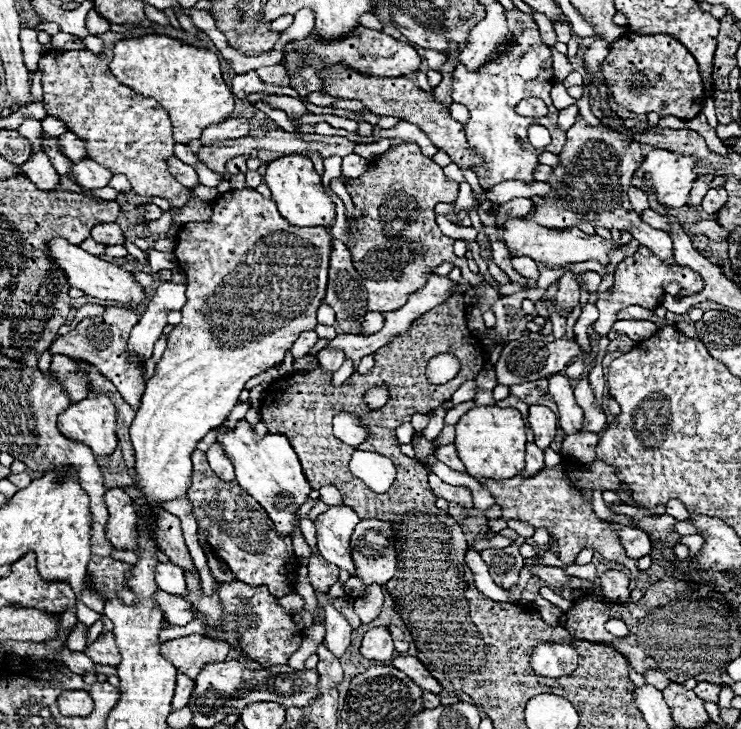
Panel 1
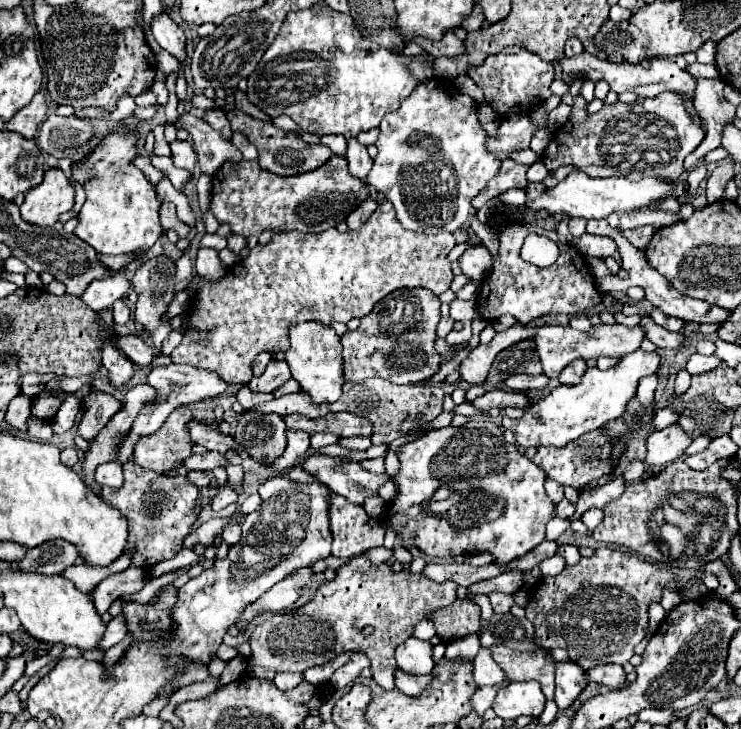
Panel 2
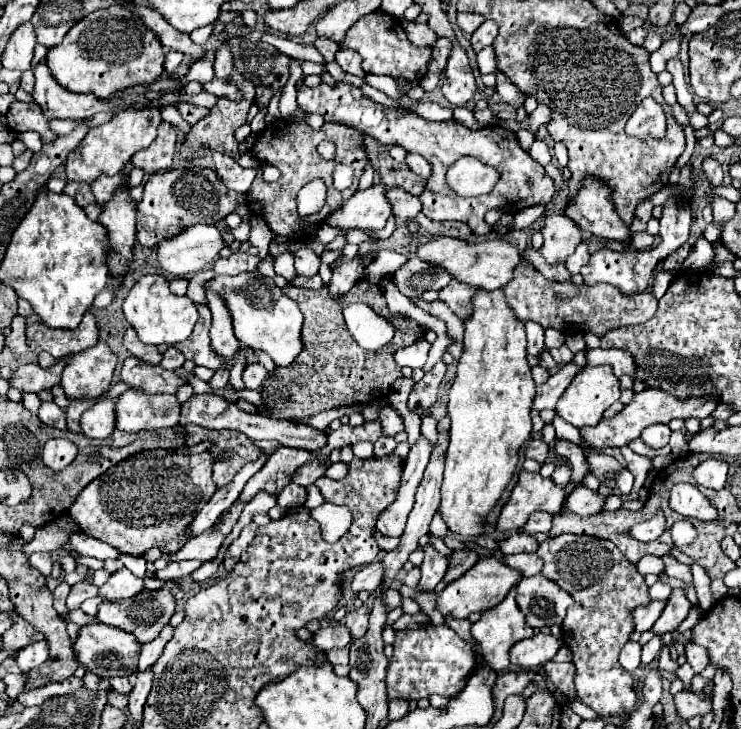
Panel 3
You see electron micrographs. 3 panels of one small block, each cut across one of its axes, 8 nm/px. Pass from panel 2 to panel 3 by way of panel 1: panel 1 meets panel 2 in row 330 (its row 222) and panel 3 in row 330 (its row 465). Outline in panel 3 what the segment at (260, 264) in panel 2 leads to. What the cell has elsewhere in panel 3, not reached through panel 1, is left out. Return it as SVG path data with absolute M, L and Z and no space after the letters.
M148 274L142 276L134 288L130 290L130 294L124 300L124 316L128 320L128 324L138 332L138 338L146 344L178 344L182 340L186 340L192 334L194 322L198 320L198 308L196 304L188 298L188 296L176 296L170 292L166 278L156 276L156 274Z

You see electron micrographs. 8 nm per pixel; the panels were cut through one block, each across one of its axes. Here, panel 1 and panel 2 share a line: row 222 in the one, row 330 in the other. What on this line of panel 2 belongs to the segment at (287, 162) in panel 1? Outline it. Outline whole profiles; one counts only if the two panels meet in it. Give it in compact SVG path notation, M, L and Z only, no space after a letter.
M302 322L290 326L290 348L284 354L286 364L290 366L292 378L300 384L314 404L334 402L342 394L344 370L342 370L342 344L336 332L330 326L320 326L318 322Z

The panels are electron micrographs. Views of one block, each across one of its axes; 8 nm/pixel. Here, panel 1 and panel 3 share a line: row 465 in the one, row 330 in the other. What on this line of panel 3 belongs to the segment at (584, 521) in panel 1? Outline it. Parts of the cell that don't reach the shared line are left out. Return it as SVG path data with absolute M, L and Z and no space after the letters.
M522 260L514 271L514 278L506 286L506 302L518 316L518 320L528 322L540 322L544 328L556 328L562 332L568 332L572 326L578 326L578 330L590 330L596 336L606 334L606 330L612 330L614 326L628 326L628 324L642 324L650 320L656 314L656 298L650 292L640 294L620 294L610 284L598 284L598 286L576 286L572 282L550 282L528 260Z

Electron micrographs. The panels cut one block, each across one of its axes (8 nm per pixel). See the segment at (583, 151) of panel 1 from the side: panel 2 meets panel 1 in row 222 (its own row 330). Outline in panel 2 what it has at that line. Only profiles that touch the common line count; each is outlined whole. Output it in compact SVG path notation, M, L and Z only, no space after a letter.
M620 324L614 326L594 326L590 332L578 332L570 326L542 326L538 328L538 338L534 338L542 366L544 366L544 374L548 378L558 378L558 374L562 372L564 366L568 366L572 360L576 358L600 358L600 356L618 356L622 358L624 354L630 354L634 350L640 348L642 340L644 340L646 332L642 326L636 328L626 328Z

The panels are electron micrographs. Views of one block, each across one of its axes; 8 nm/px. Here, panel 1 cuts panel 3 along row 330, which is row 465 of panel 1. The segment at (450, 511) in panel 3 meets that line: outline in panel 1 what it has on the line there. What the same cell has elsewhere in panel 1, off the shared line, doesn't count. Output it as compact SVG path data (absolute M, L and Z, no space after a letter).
M478 406L466 412L456 424L456 450L466 466L466 472L476 480L506 480L514 478L524 470L524 450L526 450L526 426L522 416L514 408L498 406Z

